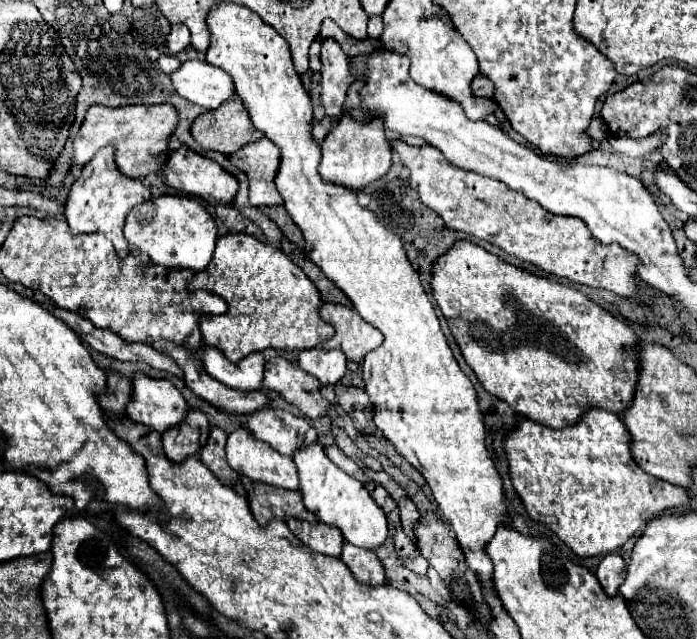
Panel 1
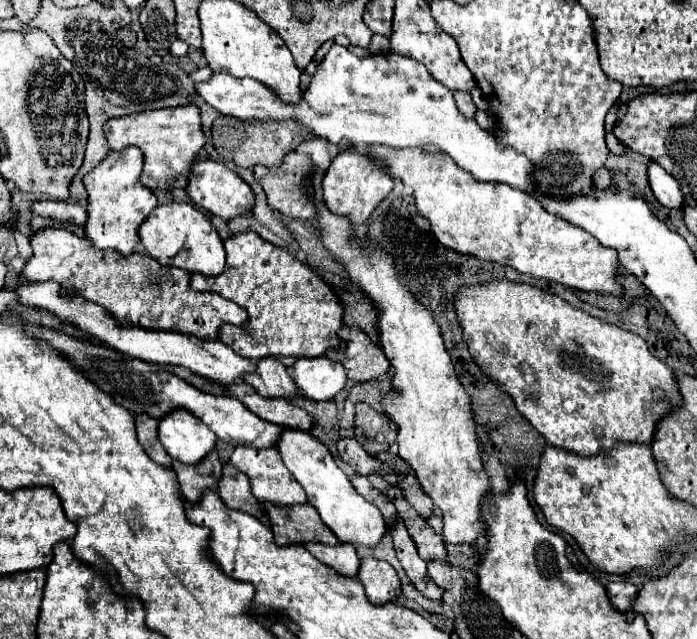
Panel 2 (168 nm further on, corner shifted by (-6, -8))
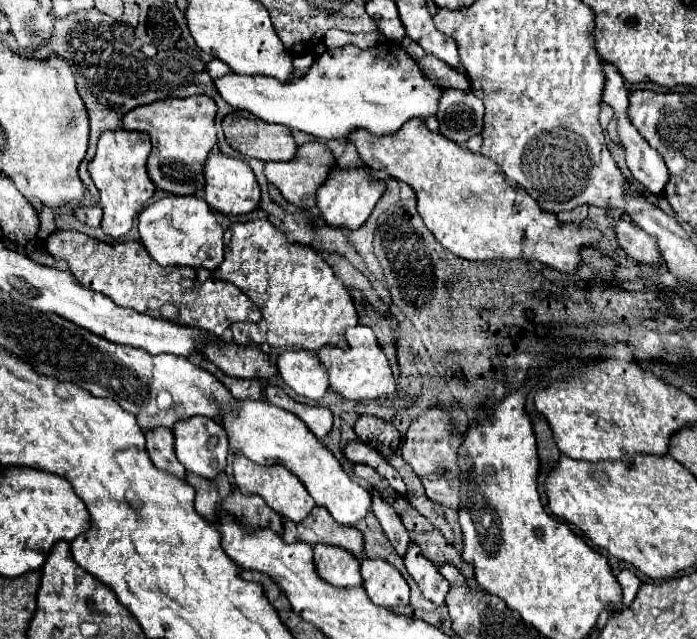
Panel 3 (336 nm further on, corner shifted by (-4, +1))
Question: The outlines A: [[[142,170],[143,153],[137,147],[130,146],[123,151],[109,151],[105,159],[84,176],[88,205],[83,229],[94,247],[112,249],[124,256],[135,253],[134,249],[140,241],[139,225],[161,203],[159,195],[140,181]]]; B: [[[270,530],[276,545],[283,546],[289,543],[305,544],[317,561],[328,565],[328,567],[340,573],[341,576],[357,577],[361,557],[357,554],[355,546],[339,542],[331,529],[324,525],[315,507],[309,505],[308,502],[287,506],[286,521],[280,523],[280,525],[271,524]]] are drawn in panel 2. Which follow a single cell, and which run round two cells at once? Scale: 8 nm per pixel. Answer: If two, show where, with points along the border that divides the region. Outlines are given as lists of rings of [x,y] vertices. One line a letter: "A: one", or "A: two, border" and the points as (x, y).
A: one
B: two, border (338, 541), (333, 545), (315, 540), (304, 543)

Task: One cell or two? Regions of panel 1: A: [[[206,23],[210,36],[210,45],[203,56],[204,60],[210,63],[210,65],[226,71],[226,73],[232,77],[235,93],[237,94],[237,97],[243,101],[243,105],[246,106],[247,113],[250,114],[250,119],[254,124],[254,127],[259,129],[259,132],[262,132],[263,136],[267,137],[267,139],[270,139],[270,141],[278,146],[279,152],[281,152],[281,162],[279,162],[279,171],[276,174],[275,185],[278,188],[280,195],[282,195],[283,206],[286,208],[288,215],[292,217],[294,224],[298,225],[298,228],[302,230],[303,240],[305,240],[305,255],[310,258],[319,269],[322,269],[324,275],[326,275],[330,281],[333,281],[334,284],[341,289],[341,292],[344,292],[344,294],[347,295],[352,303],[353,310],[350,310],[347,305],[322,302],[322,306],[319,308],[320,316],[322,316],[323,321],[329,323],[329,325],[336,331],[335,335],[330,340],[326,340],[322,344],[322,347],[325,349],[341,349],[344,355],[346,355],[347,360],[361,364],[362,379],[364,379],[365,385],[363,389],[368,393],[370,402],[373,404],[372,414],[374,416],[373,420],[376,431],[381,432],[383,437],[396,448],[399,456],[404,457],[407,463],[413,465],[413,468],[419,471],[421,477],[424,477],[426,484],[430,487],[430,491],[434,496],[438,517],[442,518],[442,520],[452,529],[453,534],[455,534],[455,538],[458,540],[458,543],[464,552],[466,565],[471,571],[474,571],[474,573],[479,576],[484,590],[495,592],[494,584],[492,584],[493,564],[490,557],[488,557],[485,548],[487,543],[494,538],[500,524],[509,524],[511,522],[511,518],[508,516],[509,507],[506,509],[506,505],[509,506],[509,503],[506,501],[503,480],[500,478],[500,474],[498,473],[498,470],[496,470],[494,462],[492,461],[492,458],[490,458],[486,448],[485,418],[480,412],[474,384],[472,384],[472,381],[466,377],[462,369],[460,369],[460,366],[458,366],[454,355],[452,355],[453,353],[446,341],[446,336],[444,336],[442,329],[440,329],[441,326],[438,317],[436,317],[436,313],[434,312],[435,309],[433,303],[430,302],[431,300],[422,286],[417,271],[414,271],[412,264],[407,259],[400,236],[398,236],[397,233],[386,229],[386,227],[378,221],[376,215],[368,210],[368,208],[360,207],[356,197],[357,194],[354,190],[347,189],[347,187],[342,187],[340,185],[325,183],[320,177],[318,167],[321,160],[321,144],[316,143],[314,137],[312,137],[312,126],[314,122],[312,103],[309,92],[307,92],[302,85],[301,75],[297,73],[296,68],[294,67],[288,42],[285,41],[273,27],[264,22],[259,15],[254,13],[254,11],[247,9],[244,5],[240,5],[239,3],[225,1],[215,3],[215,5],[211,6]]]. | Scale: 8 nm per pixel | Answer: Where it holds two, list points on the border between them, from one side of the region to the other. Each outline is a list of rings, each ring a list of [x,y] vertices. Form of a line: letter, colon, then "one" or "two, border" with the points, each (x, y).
A: two, border (353, 310), (377, 328), (383, 337), (381, 343), (370, 350), (363, 357), (361, 363)

